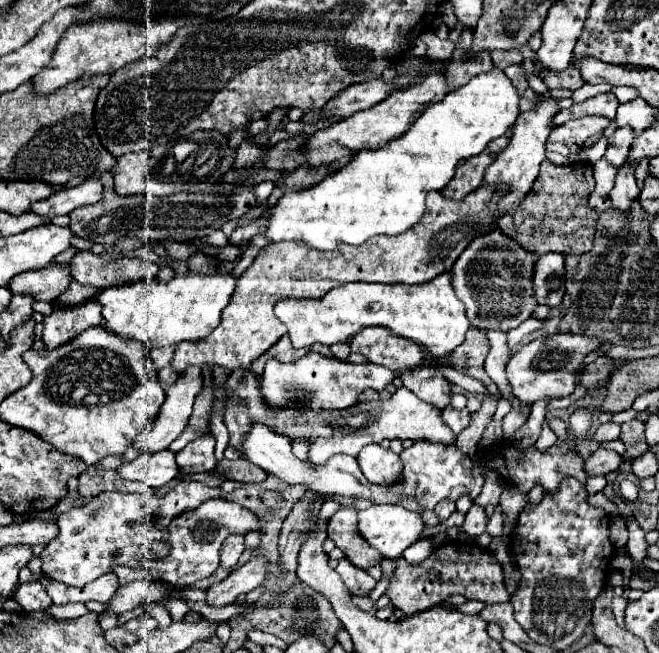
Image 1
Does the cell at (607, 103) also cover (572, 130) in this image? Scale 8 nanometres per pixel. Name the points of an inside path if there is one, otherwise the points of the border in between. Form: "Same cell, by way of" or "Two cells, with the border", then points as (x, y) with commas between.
Two cells, with the border (553, 127), (561, 126), (562, 124), (568, 122), (568, 120), (583, 118), (584, 116), (603, 116), (604, 118), (608, 118), (608, 120), (611, 121)

